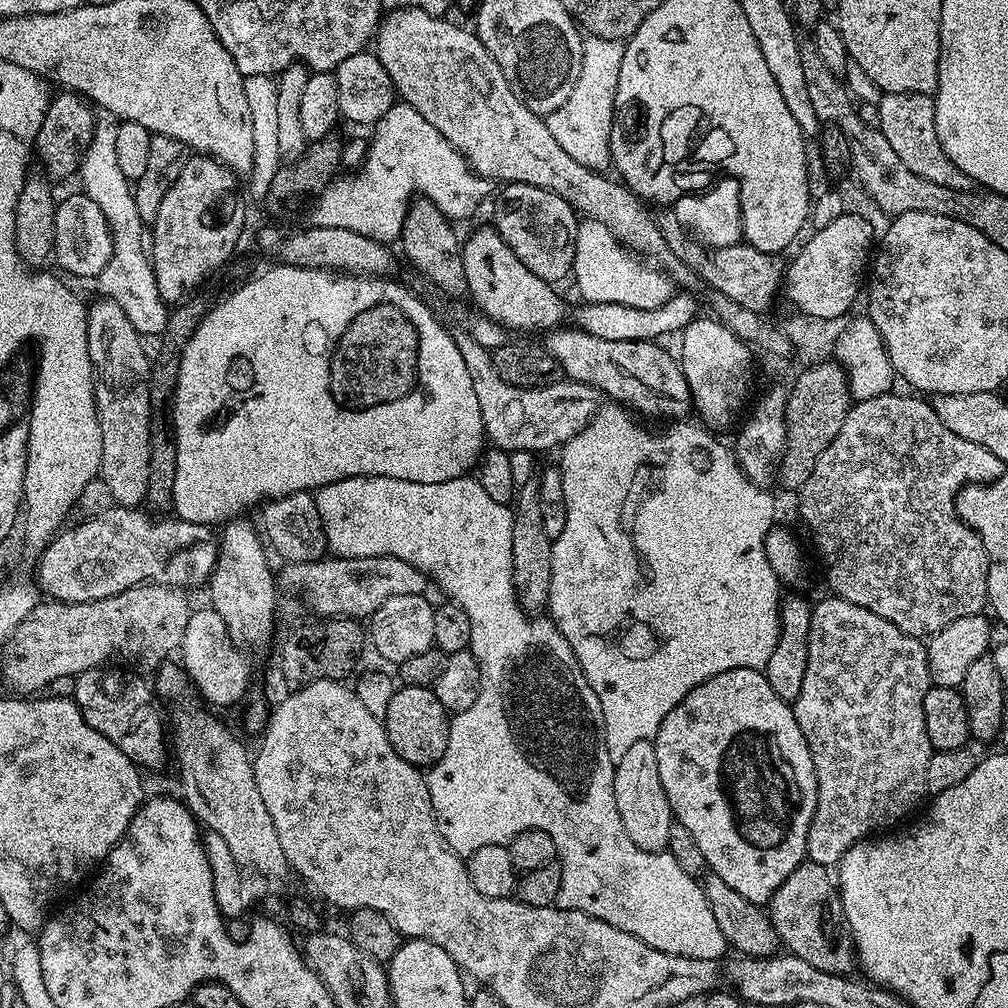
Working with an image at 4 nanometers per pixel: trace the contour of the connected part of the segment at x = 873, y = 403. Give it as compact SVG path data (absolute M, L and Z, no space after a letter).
M893 390L882 394L878 398L866 398L865 400L858 400L853 403L846 414L846 422L842 422L842 430L838 430L838 438L834 438L834 442L830 442L830 446L826 446L826 450L822 450L822 454L818 458L818 462L814 462L814 471L811 472L810 478L806 478L806 482L798 489L798 496L800 496L800 516L804 519L804 524L808 527L808 532L812 535L812 544L816 547L816 552L820 555L820 560L824 563L824 572L828 575L828 592L840 597L846 602L854 602L854 606L862 606L866 610L870 610L874 614L878 614L878 618L886 618L886 622L894 622L894 626L898 626L898 630L902 630L911 636L919 636L921 638L931 637L933 632L940 632L950 622L954 622L958 618L966 618L967 616L974 616L985 611L986 601L988 599L988 555L982 546L979 536L964 523L956 514L956 493L964 487L965 484L989 484L992 480L997 480L1006 467L997 455L992 454L985 447L980 446L975 442L966 441L965 438L960 438L953 431L948 430L943 425L935 410L932 409L931 403L927 399L921 398L916 394L908 394L912 396L899 396L899 391Z

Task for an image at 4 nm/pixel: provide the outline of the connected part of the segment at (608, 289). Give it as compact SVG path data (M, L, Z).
M584 218L576 225L576 253L571 275L576 276L576 288L590 304L616 302L636 306L638 310L660 308L672 295L672 279L659 267L637 258L624 245L617 242L614 234L602 226L602 222Z

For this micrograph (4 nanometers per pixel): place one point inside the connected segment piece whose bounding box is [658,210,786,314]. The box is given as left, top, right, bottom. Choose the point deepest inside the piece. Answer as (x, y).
(752, 277)

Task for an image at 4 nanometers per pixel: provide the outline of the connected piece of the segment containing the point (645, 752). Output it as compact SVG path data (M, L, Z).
M652 740L634 742L634 746L630 746L630 750L615 761L615 766L614 802L618 802L618 814L622 818L622 826L626 826L626 834L630 834L630 842L647 852L663 853L668 846L674 817L666 790L662 790L662 778L658 778L655 743Z

